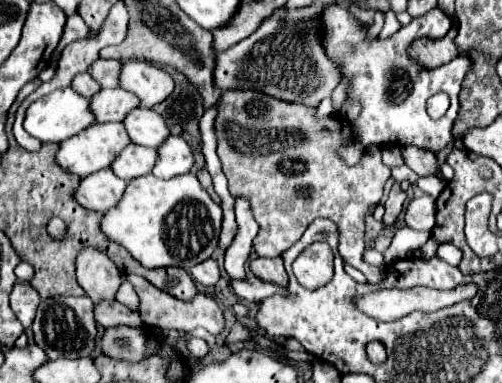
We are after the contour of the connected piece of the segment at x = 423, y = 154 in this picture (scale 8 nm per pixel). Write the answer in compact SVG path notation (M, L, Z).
M407 146L403 148L403 158L405 164L419 176L429 176L429 174L437 174L437 158L431 150L421 150L417 146Z

